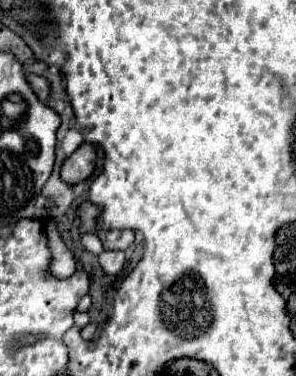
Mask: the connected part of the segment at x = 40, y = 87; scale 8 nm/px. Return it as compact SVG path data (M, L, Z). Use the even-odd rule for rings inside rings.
M29 74L29 76L27 76L27 82L29 82L29 86L33 88L33 92L37 94L37 98L39 98L41 102L45 102L45 100L49 98L49 82L47 82L45 78L35 76L35 74Z

